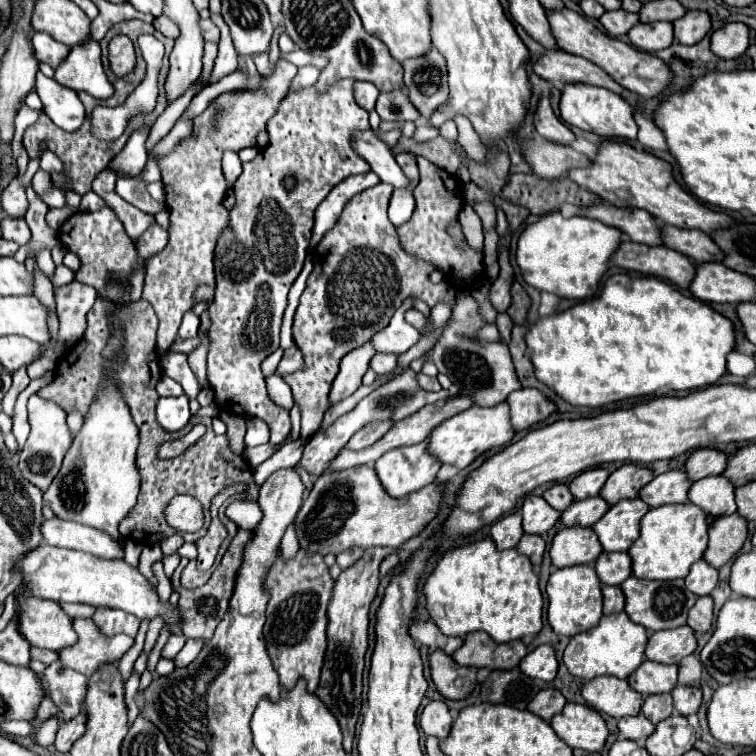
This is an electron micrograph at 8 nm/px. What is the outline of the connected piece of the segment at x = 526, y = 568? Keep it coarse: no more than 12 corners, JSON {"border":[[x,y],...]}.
{"border":[[492,538],[448,550],[424,584],[446,636],[538,634],[532,562]]}

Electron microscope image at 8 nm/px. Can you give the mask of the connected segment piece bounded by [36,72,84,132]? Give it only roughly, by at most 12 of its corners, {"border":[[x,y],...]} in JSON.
{"border":[[42,72],[36,92],[44,112],[66,132],[80,128],[84,106],[76,92]]}

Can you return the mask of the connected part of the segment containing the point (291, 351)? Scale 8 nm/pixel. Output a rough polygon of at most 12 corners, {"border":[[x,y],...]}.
{"border":[[290,346],[278,364],[278,374],[302,368],[302,352]]}

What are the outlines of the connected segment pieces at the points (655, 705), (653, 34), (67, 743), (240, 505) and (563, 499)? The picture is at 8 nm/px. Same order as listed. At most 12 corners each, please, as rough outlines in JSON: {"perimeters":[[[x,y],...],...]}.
{"perimeters":[[[670,694],[648,696],[642,714],[654,724],[674,712]],[[638,22],[628,38],[638,50],[658,52],[672,44],[670,22]],[[86,716],[58,726],[54,748],[62,754],[84,734]],[[236,500],[226,508],[238,528],[252,528],[262,512],[254,500]],[[554,484],[544,492],[546,500],[558,512],[574,502],[566,484]]]}

